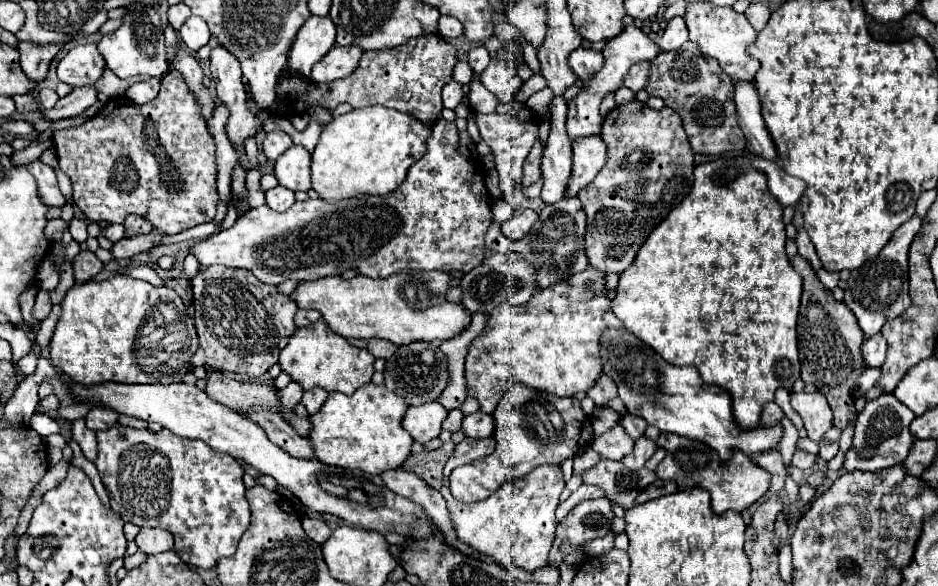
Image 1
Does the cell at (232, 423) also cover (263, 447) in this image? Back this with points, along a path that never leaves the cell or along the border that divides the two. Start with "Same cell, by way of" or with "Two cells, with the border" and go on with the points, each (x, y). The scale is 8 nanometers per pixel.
Same cell, by way of (261, 443)

